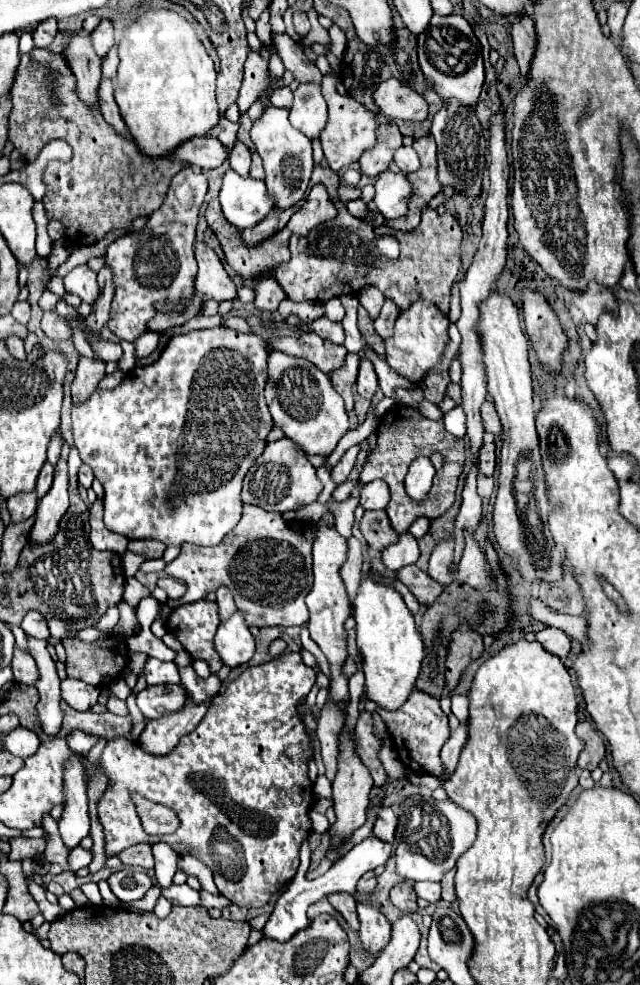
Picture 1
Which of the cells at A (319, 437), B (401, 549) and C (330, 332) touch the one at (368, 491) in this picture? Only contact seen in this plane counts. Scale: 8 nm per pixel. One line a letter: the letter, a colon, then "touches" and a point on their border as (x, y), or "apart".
A: apart
B: apart
C: apart

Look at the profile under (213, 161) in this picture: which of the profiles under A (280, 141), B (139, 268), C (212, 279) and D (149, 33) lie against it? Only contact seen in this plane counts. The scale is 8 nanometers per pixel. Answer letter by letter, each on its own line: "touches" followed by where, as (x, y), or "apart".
A: apart
B: touches (195, 169)
C: apart
D: touches (185, 140)

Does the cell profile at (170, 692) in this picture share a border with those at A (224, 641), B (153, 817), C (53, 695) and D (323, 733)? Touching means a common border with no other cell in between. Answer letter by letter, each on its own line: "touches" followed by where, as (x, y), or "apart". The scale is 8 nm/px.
A: apart
B: apart
C: apart
D: apart

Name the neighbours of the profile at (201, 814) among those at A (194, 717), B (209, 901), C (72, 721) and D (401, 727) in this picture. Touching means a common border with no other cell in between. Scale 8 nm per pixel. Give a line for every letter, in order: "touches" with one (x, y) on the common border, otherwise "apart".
A: touches (179, 740)
B: touches (226, 897)
C: touches (119, 736)
D: apart

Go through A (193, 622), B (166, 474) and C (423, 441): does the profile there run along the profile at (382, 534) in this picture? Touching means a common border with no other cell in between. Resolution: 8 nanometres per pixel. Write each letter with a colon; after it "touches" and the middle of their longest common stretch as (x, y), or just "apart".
A: apart
B: apart
C: touches (390, 522)

